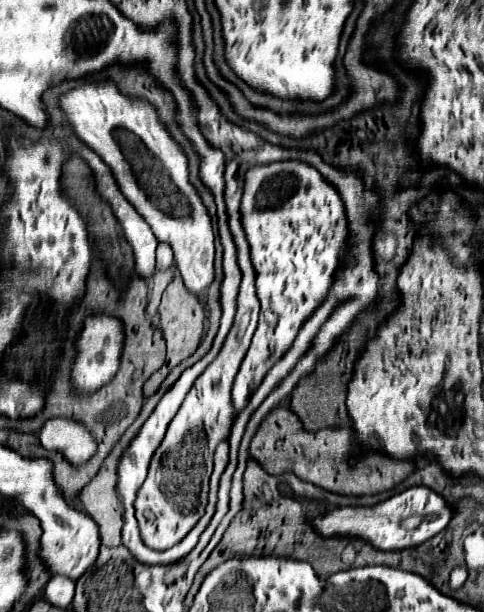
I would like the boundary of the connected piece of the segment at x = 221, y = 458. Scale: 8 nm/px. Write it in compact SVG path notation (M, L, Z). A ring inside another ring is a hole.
M222 443L220 447L216 447L216 453L214 453L214 471L212 471L212 477L210 477L210 495L208 495L208 507L212 513L216 513L216 501L218 501L218 481L220 481L220 475L224 473L226 465L228 465L228 443Z

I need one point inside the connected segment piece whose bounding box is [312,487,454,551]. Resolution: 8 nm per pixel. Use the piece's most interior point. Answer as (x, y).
(387, 526)

